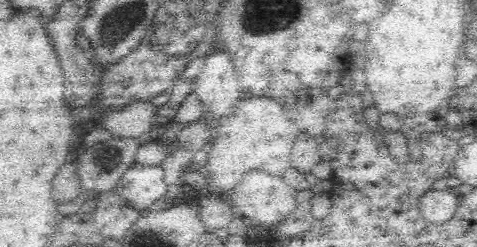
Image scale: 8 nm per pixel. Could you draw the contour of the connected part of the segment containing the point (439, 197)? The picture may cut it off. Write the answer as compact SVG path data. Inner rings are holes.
M432 190L424 193L419 201L422 216L430 223L448 222L460 205L460 196L456 191Z

